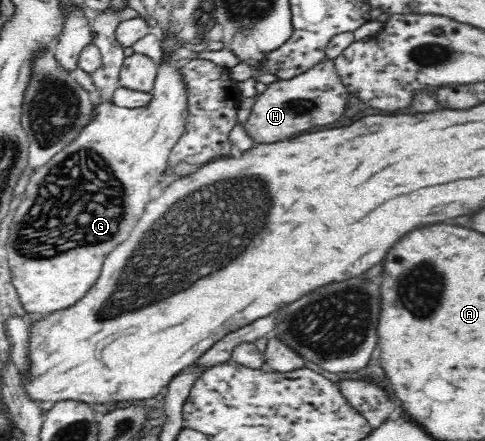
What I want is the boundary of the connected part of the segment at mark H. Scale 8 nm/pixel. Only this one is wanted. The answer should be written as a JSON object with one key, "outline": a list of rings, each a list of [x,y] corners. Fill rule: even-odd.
{"outline":[[[324,59],[312,66],[309,71],[293,79],[278,80],[268,85],[266,91],[257,95],[256,102],[244,124],[256,145],[284,141],[310,127],[338,121],[344,115],[349,95],[341,78],[338,77],[332,60]],[[308,111],[318,111],[318,113],[308,113]]]}

